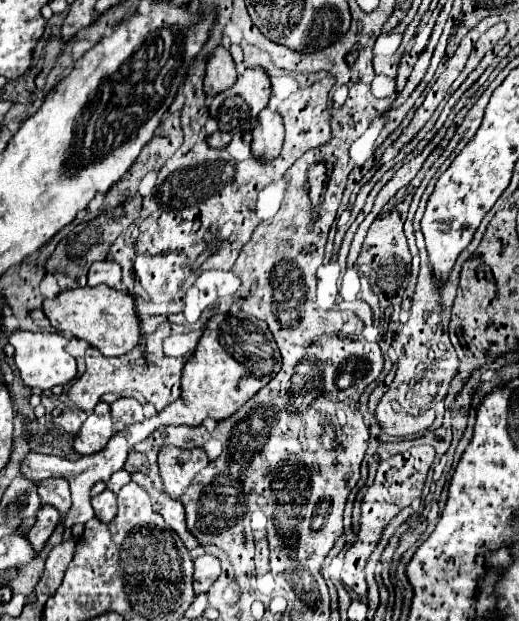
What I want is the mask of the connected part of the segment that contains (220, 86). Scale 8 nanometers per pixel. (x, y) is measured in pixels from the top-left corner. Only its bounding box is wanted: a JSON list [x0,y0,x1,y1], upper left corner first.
[205,44,237,96]

